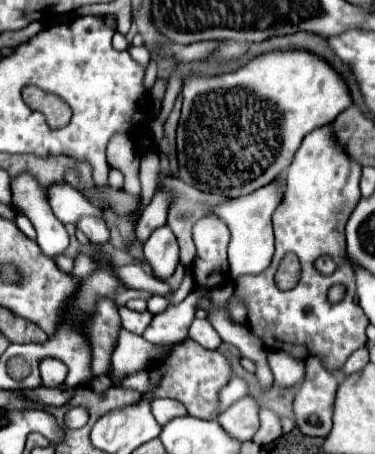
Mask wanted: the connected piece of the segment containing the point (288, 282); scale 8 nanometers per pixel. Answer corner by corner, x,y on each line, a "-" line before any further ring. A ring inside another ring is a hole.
287,254
281,260
281,266
275,274
275,282
281,290
291,290
297,282
299,282
299,274
301,274
301,266
299,260
295,258
295,254

